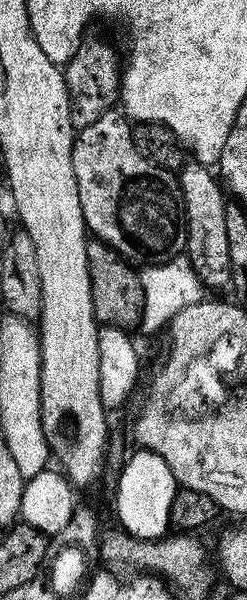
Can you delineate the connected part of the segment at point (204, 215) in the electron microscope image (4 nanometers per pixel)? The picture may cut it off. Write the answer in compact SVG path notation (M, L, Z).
M186 163L177 174L178 185L182 189L182 214L186 216L184 253L207 290L225 290L230 284L228 230L224 224L228 197L219 178L215 174L214 178L210 172L211 170L201 163Z

